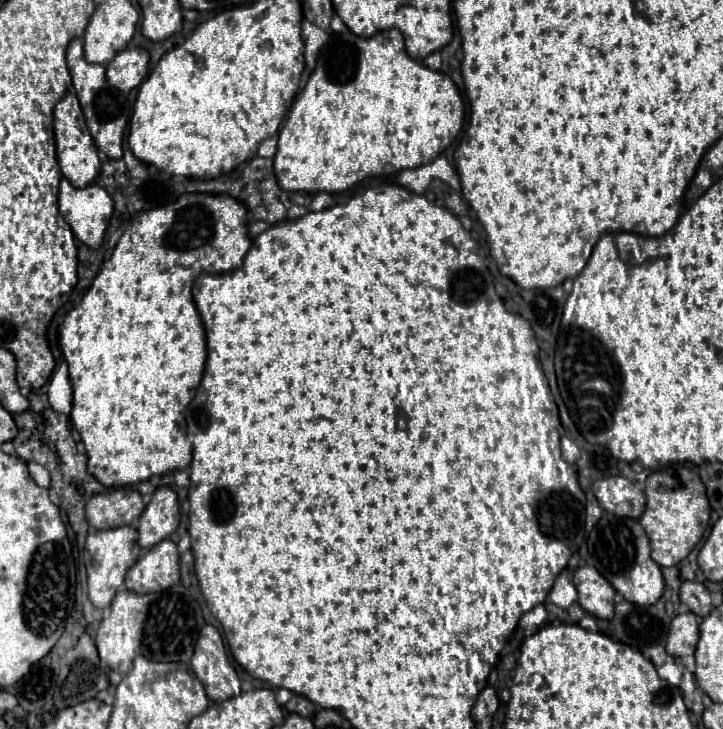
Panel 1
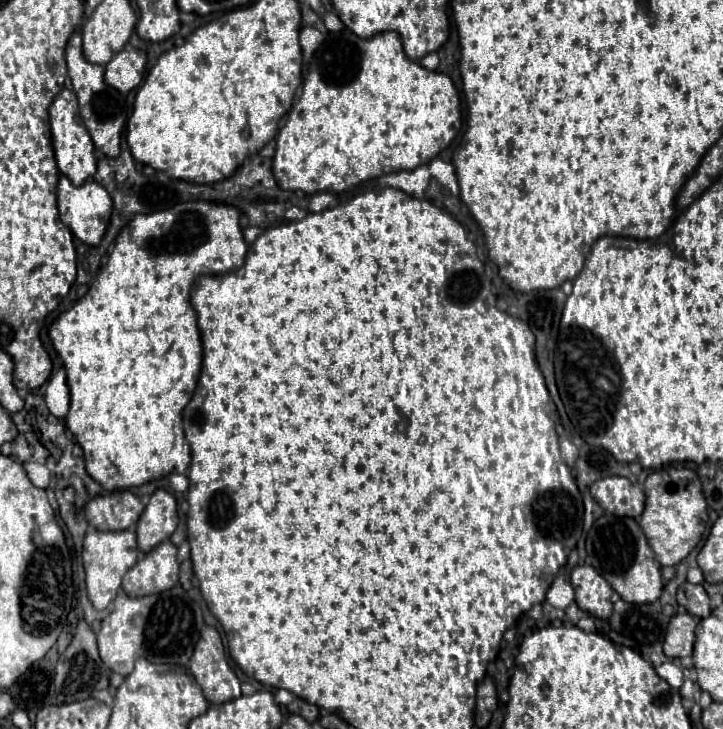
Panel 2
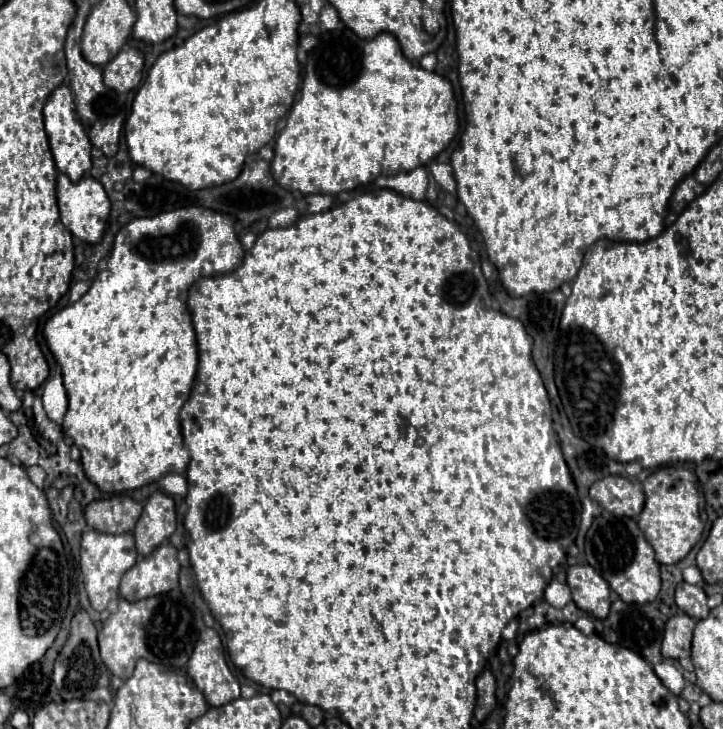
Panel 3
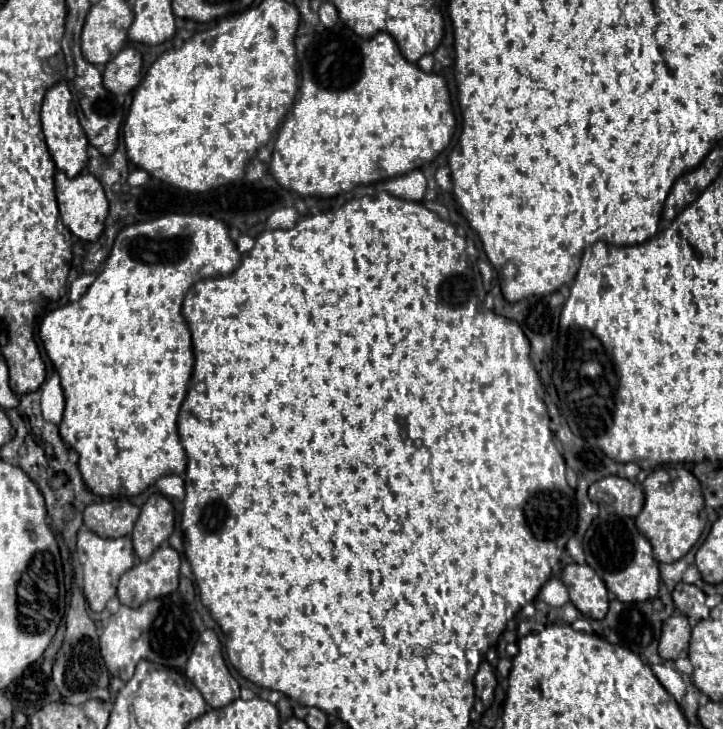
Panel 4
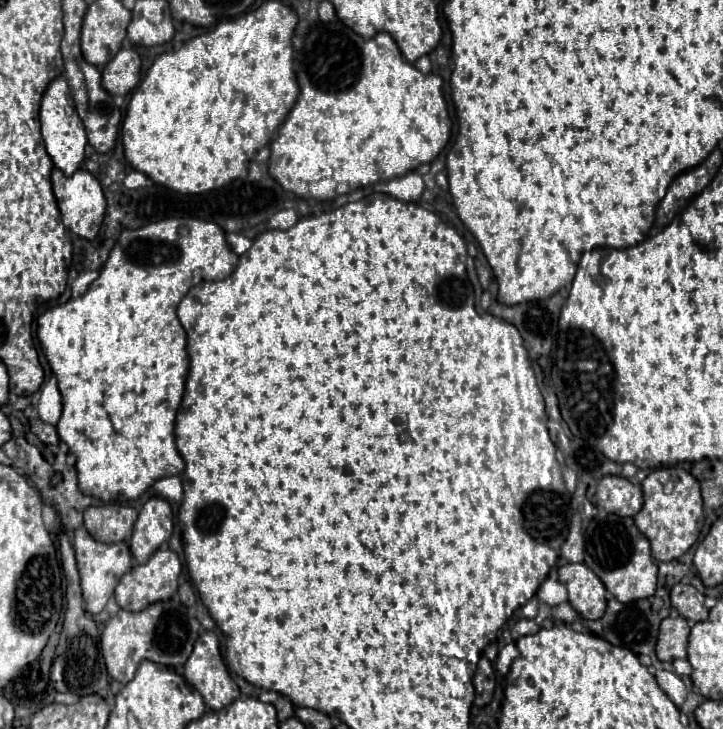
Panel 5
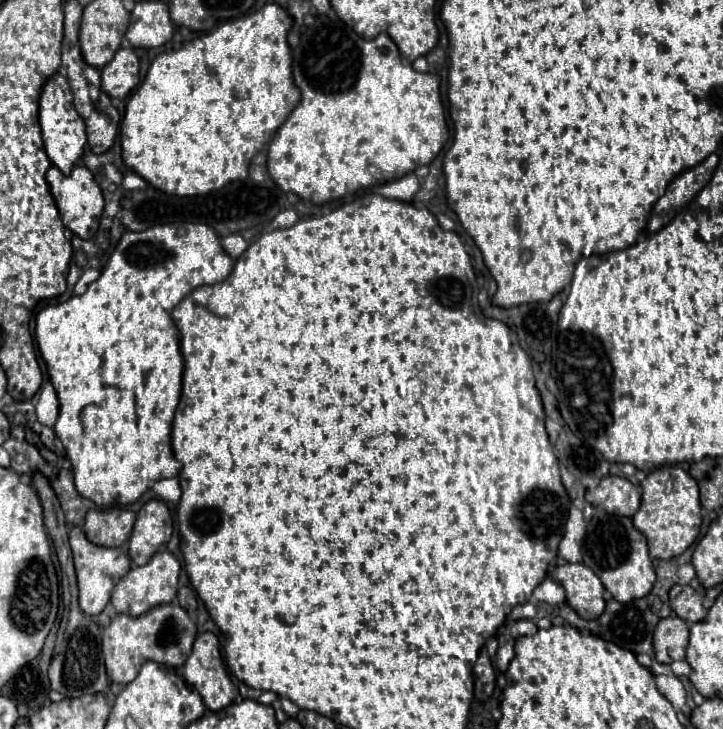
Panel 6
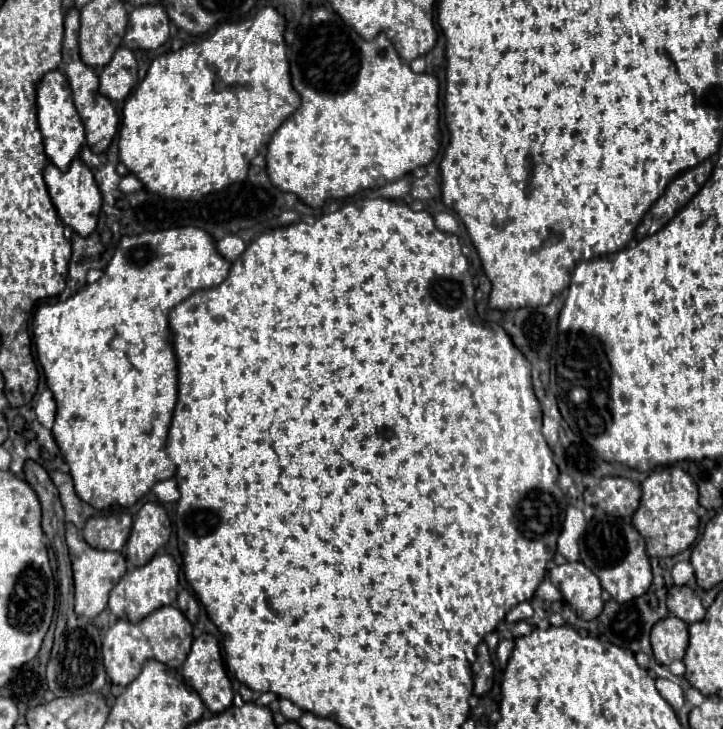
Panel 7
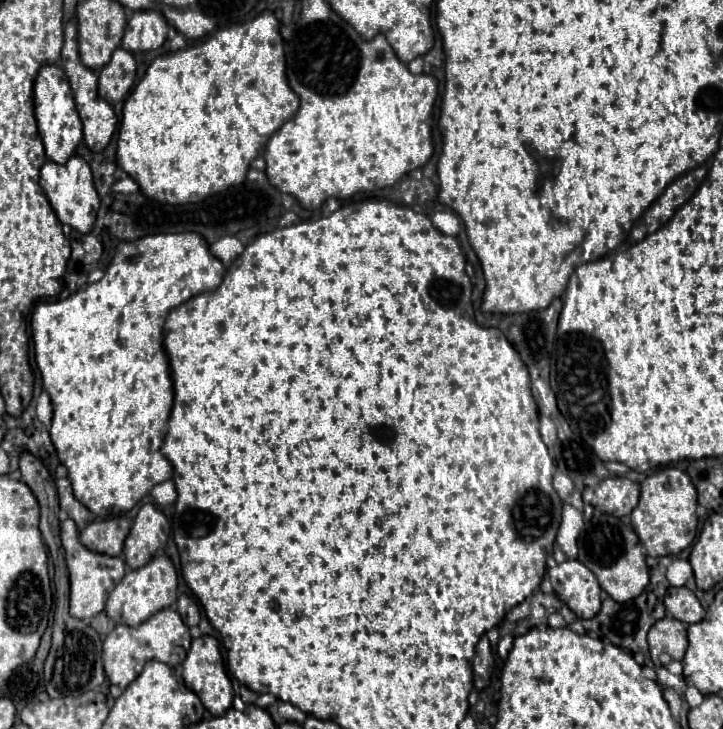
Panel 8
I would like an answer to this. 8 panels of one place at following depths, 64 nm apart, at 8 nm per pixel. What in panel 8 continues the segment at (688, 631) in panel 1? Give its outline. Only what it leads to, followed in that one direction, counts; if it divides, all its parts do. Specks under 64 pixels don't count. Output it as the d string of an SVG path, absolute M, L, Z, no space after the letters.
M664 616L662 620L658 620L648 632L648 648L652 662L656 666L660 666L658 656L662 652L668 652L674 660L682 660L686 646L688 646L686 626L672 616Z

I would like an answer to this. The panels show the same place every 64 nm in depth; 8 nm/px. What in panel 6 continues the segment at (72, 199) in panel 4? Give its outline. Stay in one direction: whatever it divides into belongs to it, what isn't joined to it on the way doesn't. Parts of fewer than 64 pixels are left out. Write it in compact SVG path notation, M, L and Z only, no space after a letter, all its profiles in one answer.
M76 164L74 170L68 176L64 176L56 166L52 166L46 172L46 180L48 180L50 192L54 196L54 202L58 206L58 212L60 212L64 226L70 228L74 234L78 234L80 238L92 238L98 230L98 220L100 220L102 208L104 208L102 190L96 184L92 172L88 168L84 168L84 164Z

